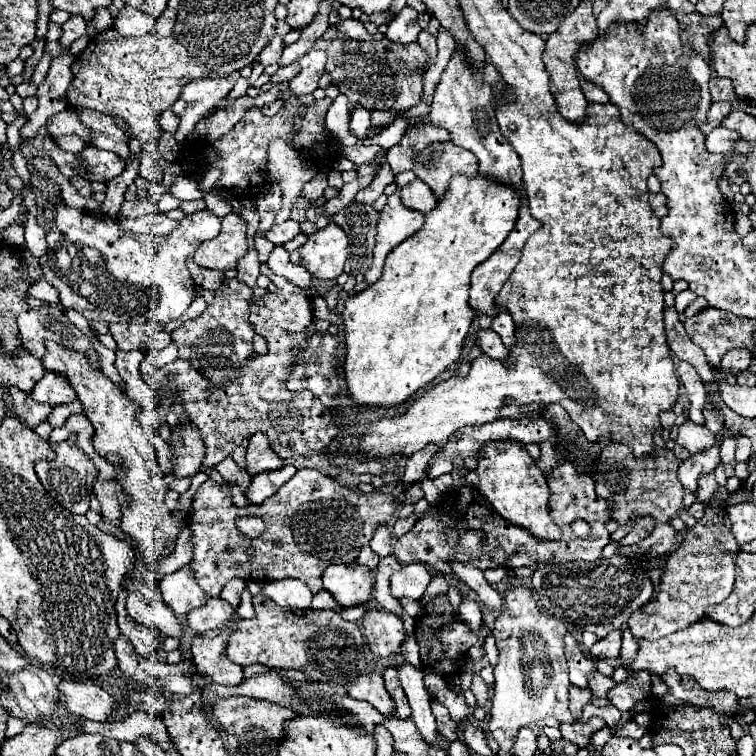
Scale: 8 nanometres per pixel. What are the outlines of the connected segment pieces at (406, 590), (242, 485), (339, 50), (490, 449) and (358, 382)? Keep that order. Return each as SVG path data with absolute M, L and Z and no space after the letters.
M406 564L400 572L390 576L390 592L396 600L412 598L420 600L432 578L432 570L426 564Z
M228 456L226 460L222 460L222 462L216 466L216 470L222 474L222 478L224 478L228 484L238 486L238 490L240 490L242 494L248 492L252 478L248 476L246 470L238 468L238 464L232 460L232 456Z
M318 38L314 42L314 48L322 48L326 50L328 54L328 60L326 60L326 70L332 74L332 82L338 84L340 92L348 96L350 100L350 110L354 104L376 104L376 92L388 92L388 95L384 99L384 108L378 108L378 110L396 110L399 115L402 115L416 106L420 102L422 95L422 74L426 70L426 52L416 44L416 42L410 42L410 44L396 44L396 42L390 42L388 38L382 38L378 42L358 42L358 40L352 40L352 38Z
M490 440L480 448L478 466L474 474L480 478L478 490L490 500L494 510L508 522L528 528L542 540L558 540L560 528L552 522L550 490L546 478L536 466L534 458L524 452L524 444L518 440Z
M466 176L452 178L448 196L444 196L444 200L426 216L420 232L404 240L404 244L398 244L388 254L380 282L350 296L344 304L344 376L348 398L364 408L396 408L430 384L438 374L456 364L474 318L468 304L470 274L504 242L516 222L518 206L520 200L516 200L508 188L500 188L500 184L488 184L488 180L480 180L480 176L474 176L474 180L468 180Z

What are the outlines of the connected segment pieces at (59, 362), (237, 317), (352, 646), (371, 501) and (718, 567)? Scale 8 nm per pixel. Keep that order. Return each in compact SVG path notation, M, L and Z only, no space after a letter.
M46 340L44 346L46 346L46 354L42 358L42 364L46 370L58 372L70 380L76 396L84 406L86 418L94 426L92 444L96 452L100 456L116 452L122 458L122 464L128 468L120 484L124 486L124 490L130 494L134 502L130 508L122 512L122 532L132 536L138 542L138 550L142 552L144 562L150 568L154 568L158 560L168 556L168 544L172 538L180 534L180 530L178 530L178 522L172 518L172 512L164 504L164 494L168 490L168 484L164 482L164 474L160 470L154 446L150 444L142 426L138 426L136 422L136 412L140 408L130 398L126 398L122 388L114 384L110 378L106 378L102 370L92 368L86 352L74 352L72 348L66 348L52 340Z
M236 278L226 280L214 294L212 304L208 304L198 318L186 320L172 332L172 342L178 346L178 354L194 356L196 370L210 382L206 390L208 394L214 394L216 388L222 388L232 378L236 378L236 374L244 368L244 364L254 356L252 348L254 326L248 320L252 298L254 298L252 288L238 282Z
M264 594L252 598L256 608L254 620L238 620L236 630L228 640L226 654L240 666L264 664L268 668L300 670L312 682L324 684L322 690L328 694L346 694L348 684L358 676L366 674L366 642L358 624L342 620L334 610L300 610L280 608L274 600Z
M302 468L272 496L260 506L260 518L266 524L266 530L258 538L248 538L236 526L240 510L232 504L232 498L223 492L219 484L208 478L194 494L192 508L186 516L186 524L190 530L190 546L192 546L192 562L190 566L196 572L196 582L206 594L220 594L224 584L230 578L242 580L278 580L278 578L300 578L314 594L322 590L322 572L330 564L352 564L362 546L366 546L376 530L376 526L386 524L396 510L398 498L390 494L360 494L352 492L346 486L340 486L336 480L320 474L318 470Z
M710 506L698 524L688 530L686 540L668 554L658 596L630 616L628 628L634 638L658 640L702 618L708 606L720 604L732 592L736 554L738 544L728 528L724 506Z

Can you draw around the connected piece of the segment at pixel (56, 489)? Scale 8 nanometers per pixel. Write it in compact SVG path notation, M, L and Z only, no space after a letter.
M68 438L64 442L60 442L58 446L54 446L54 452L56 452L56 460L40 460L40 462L36 462L36 474L38 474L40 482L42 482L42 486L68 512L72 512L72 514L86 514L86 510L90 508L92 484L94 484L94 478L98 474L96 466L74 444L74 438Z

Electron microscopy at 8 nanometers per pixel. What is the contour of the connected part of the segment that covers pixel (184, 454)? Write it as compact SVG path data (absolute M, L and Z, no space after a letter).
M192 424L182 426L172 432L170 444L176 450L176 462L174 462L174 476L176 478L194 478L202 470L204 460L204 444L200 440L200 434Z

